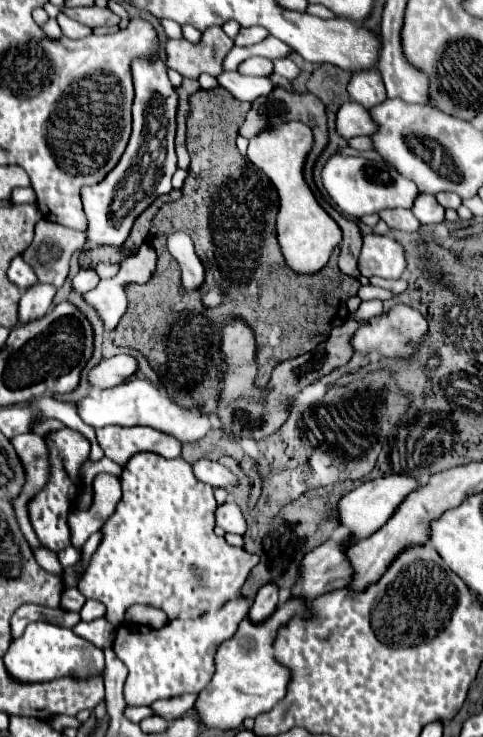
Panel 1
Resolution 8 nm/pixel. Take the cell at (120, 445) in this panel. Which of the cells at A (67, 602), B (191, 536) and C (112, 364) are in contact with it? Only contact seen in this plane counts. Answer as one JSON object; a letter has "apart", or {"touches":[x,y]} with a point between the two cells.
{"A":"apart","B":{"touches":[151,452]},"C":"apart"}

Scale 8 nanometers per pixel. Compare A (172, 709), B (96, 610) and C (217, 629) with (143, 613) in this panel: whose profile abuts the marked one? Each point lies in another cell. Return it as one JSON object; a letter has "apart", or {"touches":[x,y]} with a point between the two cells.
{"A":"apart","B":"apart","C":{"touches":[146,625]}}

